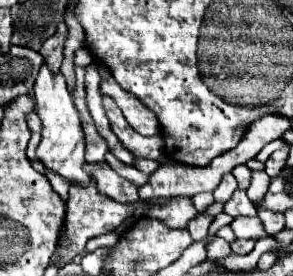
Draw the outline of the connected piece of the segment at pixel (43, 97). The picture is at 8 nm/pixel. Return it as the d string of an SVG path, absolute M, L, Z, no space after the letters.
M42 65L36 83L34 83L34 99L36 99L36 113L42 119L42 141L36 149L38 159L44 163L44 167L60 173L74 185L86 185L90 183L88 173L84 171L84 133L82 133L82 121L78 117L78 109L74 107L74 99L66 89L64 75L50 73L46 65Z

